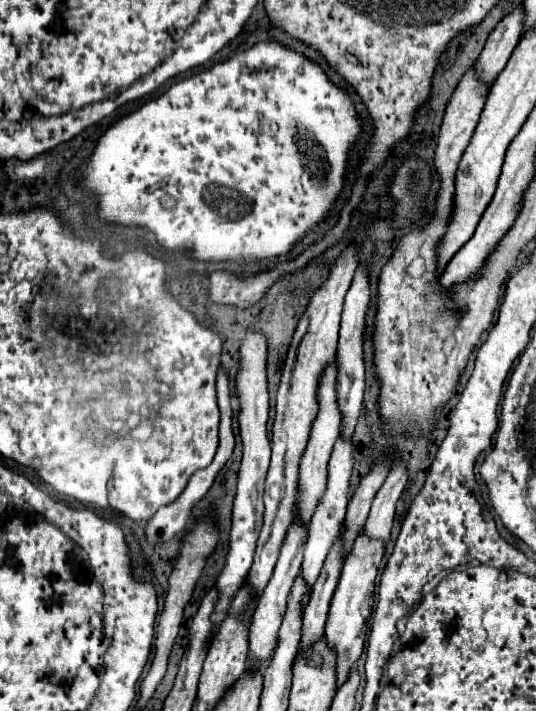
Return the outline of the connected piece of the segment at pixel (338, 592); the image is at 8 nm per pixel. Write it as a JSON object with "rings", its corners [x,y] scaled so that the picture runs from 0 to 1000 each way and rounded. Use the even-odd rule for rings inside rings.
{"rings":[[[677,752],[662,761],[662,769],[655,781],[644,786],[640,800],[636,800],[636,814],[625,828],[625,837],[618,842],[614,854],[614,868],[606,876],[606,902],[625,913],[625,924],[632,930],[625,932],[625,952],[632,952],[632,963],[640,963],[651,952],[651,944],[659,935],[670,930],[677,918],[677,904],[681,904],[681,890],[685,890],[685,871],[696,857],[696,828],[700,828],[700,812],[703,812],[703,797],[715,783],[715,764],[711,761],[692,761]]]}

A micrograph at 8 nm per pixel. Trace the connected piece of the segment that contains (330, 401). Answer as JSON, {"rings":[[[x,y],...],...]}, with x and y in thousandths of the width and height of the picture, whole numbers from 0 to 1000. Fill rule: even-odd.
{"rings":[[[625,511],[606,522],[595,539],[595,581],[588,598],[580,601],[580,615],[573,632],[562,643],[562,668],[558,668],[558,727],[565,727],[565,738],[580,736],[580,722],[588,722],[588,710],[595,710],[595,699],[603,699],[603,688],[610,688],[610,648],[618,643],[621,623],[632,615],[632,595],[636,581],[629,575],[625,561]]]}

